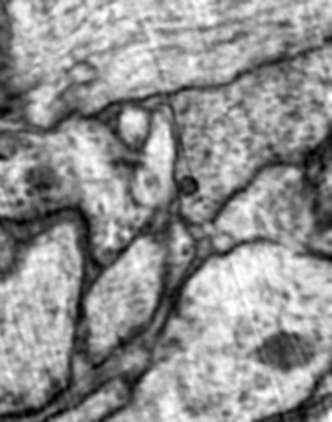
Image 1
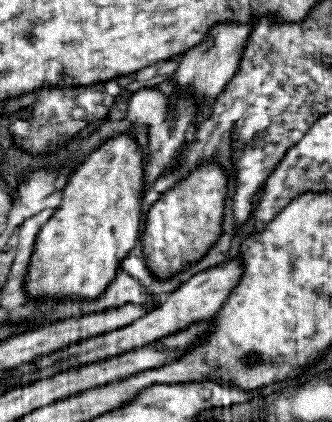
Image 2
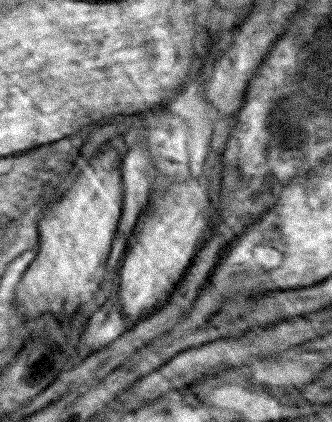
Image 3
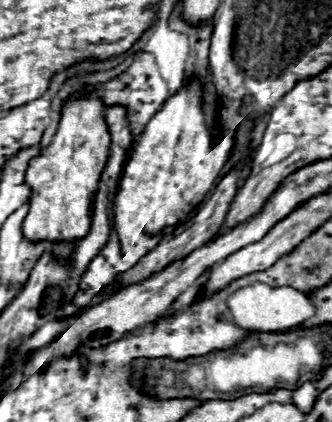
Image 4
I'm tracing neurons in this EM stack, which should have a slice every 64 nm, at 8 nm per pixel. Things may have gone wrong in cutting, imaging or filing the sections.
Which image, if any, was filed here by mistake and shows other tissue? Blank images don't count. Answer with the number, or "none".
none

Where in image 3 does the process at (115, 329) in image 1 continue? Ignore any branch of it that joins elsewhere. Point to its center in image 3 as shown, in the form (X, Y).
(159, 259)

